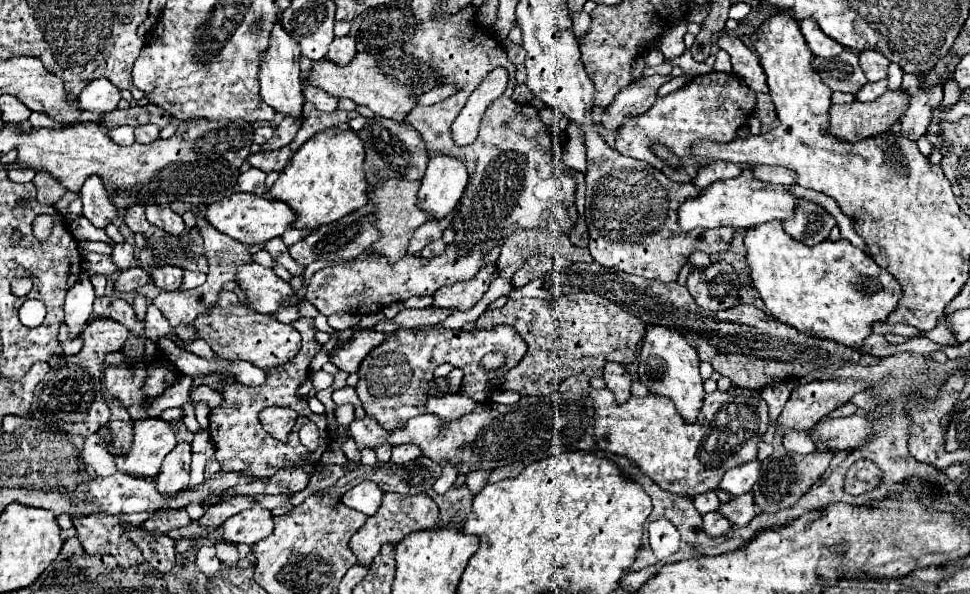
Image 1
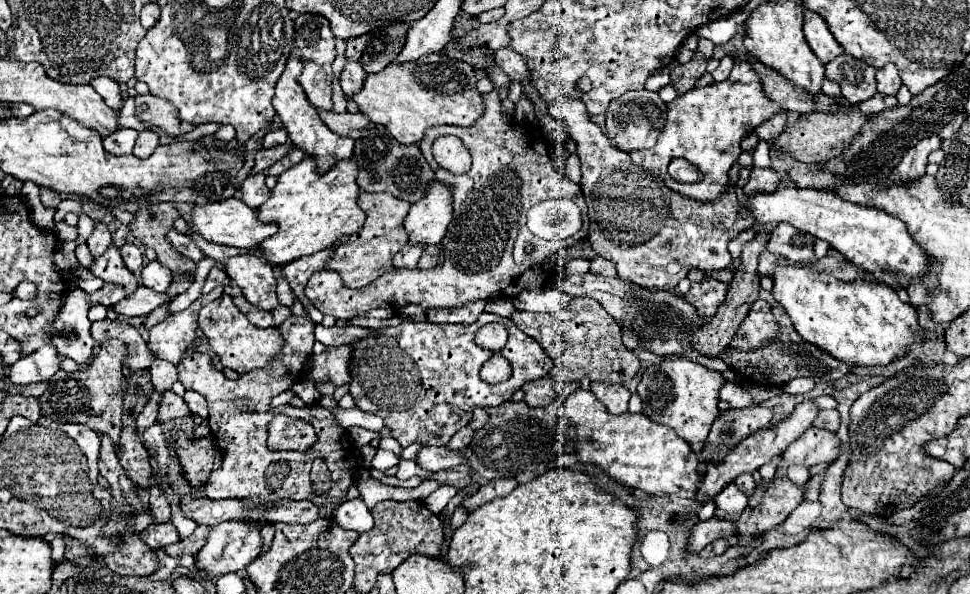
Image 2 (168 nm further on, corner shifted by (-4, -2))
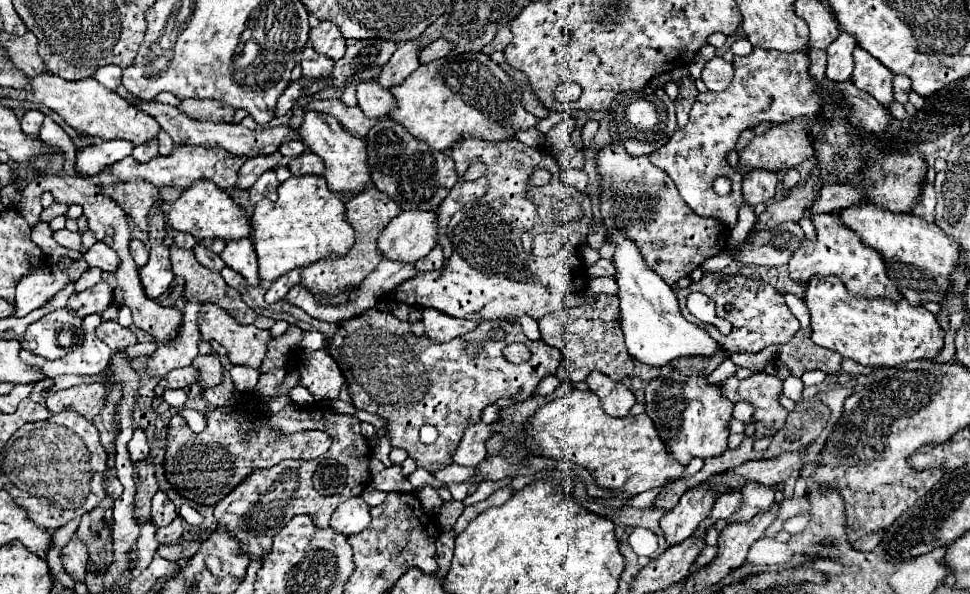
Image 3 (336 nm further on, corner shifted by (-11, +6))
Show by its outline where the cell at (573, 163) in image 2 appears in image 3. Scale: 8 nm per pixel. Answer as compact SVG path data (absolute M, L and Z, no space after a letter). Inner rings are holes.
M564 169L560 177L562 177L562 181L564 181L568 187L574 187L576 191L586 193L586 181L588 181L588 177L586 177L586 173L584 173L584 171L576 171L576 169Z

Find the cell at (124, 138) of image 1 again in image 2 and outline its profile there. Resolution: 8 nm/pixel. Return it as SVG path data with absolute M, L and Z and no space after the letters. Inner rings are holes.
M117 129L109 137L103 139L103 147L105 147L105 151L109 151L113 155L129 155L129 153L133 153L135 139L137 139L135 129Z

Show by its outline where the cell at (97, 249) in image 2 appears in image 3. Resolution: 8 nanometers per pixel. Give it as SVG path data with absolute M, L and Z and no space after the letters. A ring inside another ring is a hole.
M98 241L88 253L84 255L78 253L78 257L84 257L90 267L100 267L102 271L108 271L108 273L114 273L120 265L120 257L116 255L116 251L102 241Z

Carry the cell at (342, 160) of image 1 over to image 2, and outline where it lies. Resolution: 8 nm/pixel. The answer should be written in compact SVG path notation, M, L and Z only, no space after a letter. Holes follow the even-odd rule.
M311 155L289 167L271 191L271 199L259 207L261 221L275 221L279 225L279 231L261 243L265 259L271 265L283 267L293 259L331 247L341 235L357 233L365 221L365 211L357 205L357 173L355 157L339 159L339 167L325 173L319 173L317 161Z

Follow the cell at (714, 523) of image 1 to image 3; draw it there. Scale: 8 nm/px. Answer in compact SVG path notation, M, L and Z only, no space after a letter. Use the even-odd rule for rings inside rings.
M706 545L706 547L700 551L700 555L696 557L696 561L694 561L694 563L696 563L698 567L704 567L704 565L708 565L708 563L710 563L710 561L716 557L716 551L718 551L716 547L710 547L710 545Z

